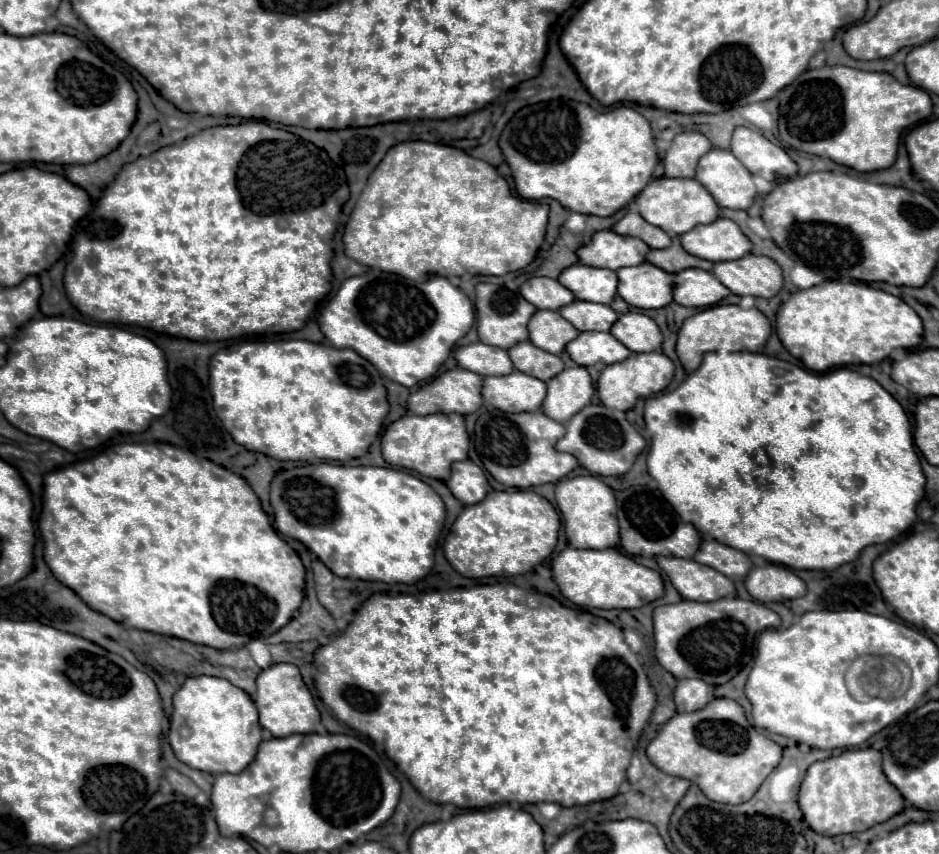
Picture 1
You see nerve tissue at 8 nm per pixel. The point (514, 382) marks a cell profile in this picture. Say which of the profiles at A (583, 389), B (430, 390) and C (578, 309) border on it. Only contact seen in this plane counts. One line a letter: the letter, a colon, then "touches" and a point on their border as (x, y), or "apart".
A: touches (545, 395)
B: touches (481, 391)
C: apart

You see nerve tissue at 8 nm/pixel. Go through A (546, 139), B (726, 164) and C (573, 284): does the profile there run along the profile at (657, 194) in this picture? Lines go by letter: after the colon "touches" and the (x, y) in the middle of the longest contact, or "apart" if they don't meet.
A: touches (643, 189)
B: touches (708, 192)
C: apart

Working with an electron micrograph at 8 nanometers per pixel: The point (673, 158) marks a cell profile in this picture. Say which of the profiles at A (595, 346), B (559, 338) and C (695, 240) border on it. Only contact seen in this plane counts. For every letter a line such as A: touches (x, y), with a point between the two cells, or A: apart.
A: apart
B: apart
C: apart

